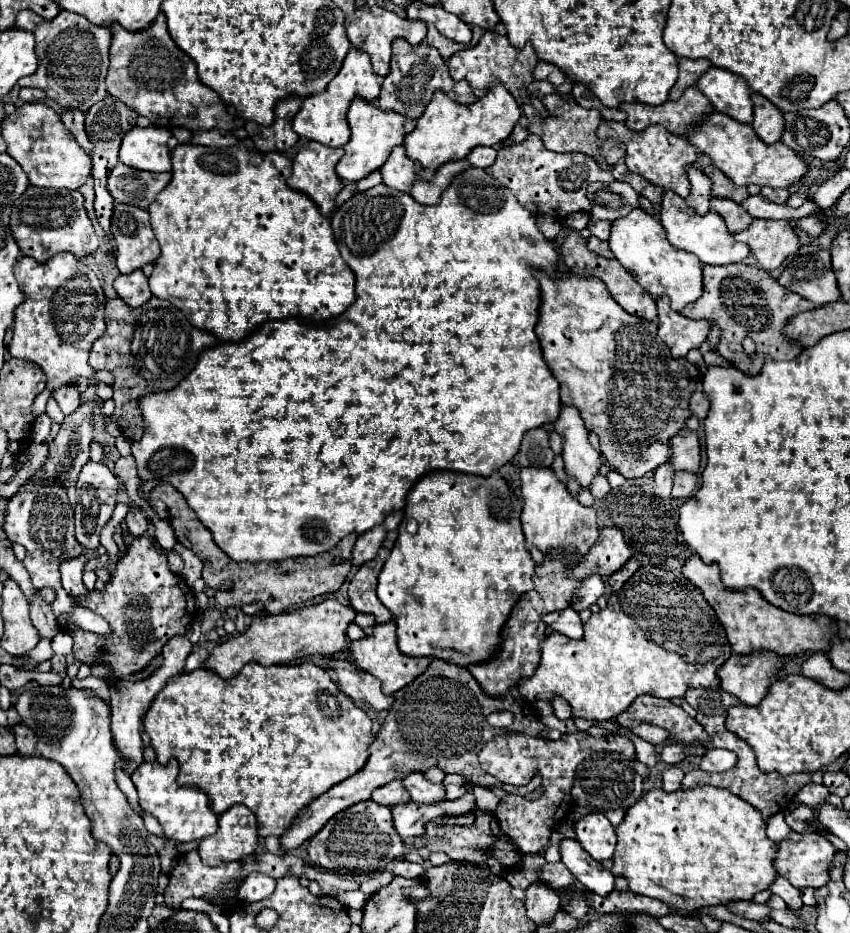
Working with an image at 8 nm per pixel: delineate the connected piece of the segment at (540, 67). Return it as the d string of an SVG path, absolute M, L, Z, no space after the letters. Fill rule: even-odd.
M537 62L533 74L535 74L535 80L549 80L553 86L563 84L563 80L565 80L565 74L549 62Z

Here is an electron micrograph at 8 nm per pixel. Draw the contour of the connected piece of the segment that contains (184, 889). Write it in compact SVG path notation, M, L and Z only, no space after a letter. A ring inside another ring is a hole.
M187 852L179 856L177 866L169 874L169 884L163 894L163 900L169 908L179 908L187 898L219 898L221 890L237 878L243 870L243 862L229 862L227 866L209 868L201 862L197 852Z

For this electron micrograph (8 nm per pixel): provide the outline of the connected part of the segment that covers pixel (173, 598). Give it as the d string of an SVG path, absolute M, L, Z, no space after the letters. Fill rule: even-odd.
M135 538L129 544L127 556L123 556L117 562L117 570L111 576L111 582L103 592L93 590L87 600L77 600L79 604L87 606L95 614L103 616L111 624L112 634L102 637L96 634L77 630L69 624L65 624L65 618L61 618L61 626L73 636L73 652L77 662L67 668L69 676L75 678L77 668L81 662L85 664L109 664L115 670L117 678L123 678L127 674L133 674L141 668L145 668L155 654L161 652L161 648L177 634L185 634L187 626L193 620L193 612L189 612L187 602L195 602L195 596L191 588L185 584L185 580L169 570L167 556L161 554L151 538ZM103 650L109 650L117 656L103 656Z

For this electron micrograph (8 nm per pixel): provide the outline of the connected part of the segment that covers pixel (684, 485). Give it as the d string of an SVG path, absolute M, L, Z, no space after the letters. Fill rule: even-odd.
M675 472L673 476L673 496L689 498L697 490L697 476L691 472Z

